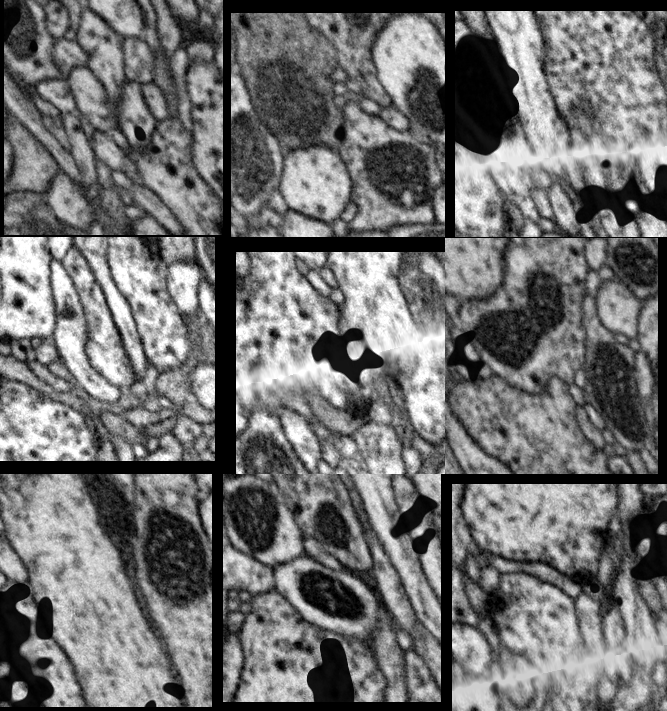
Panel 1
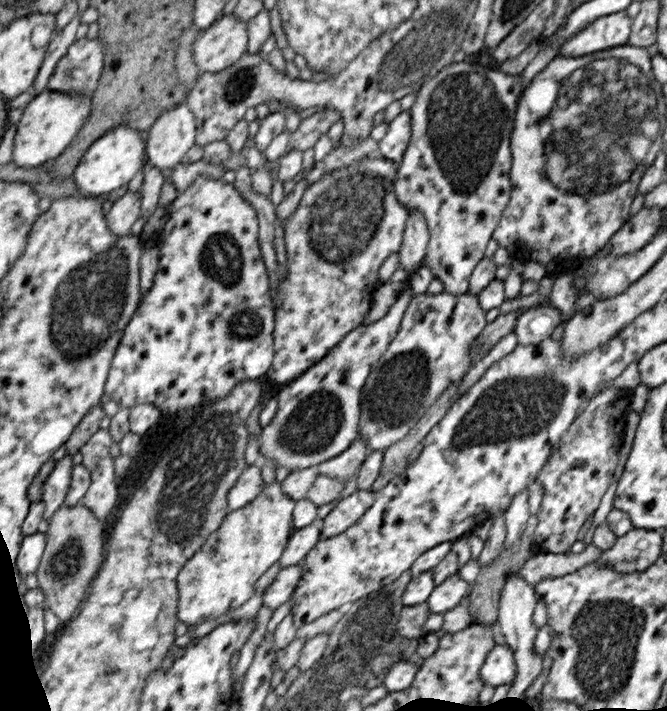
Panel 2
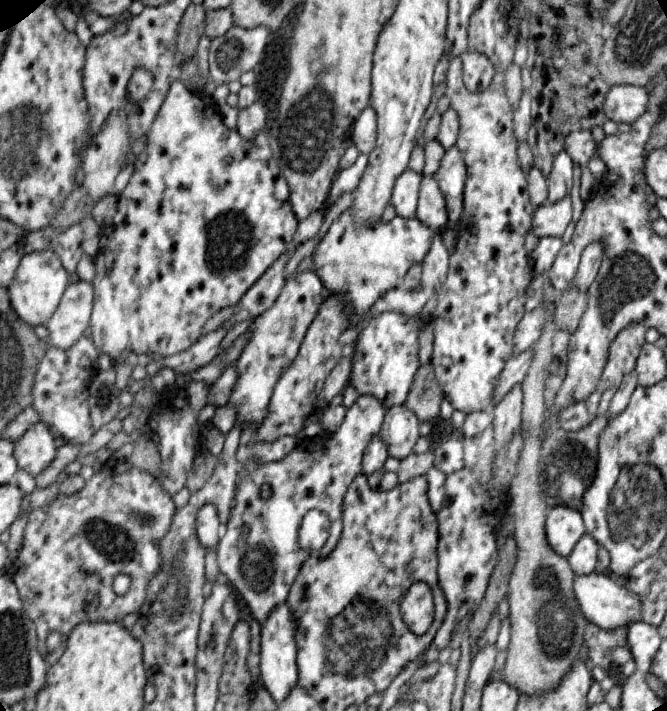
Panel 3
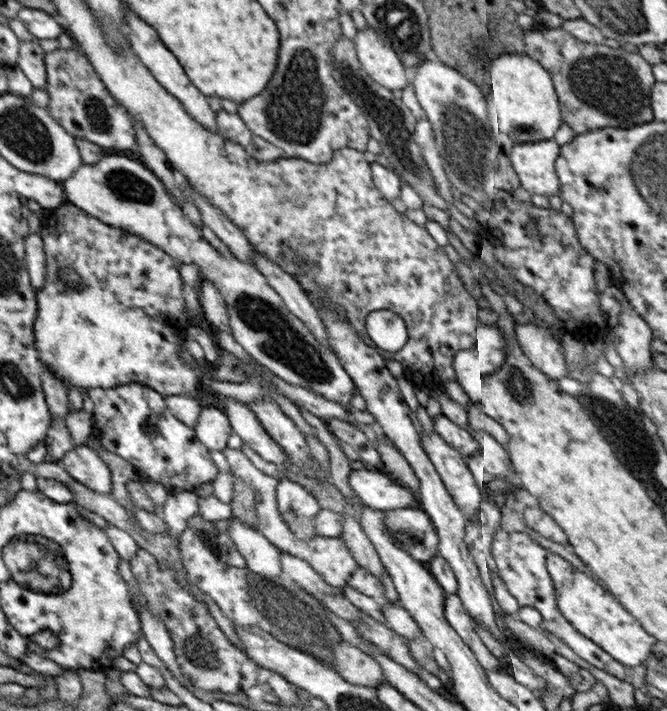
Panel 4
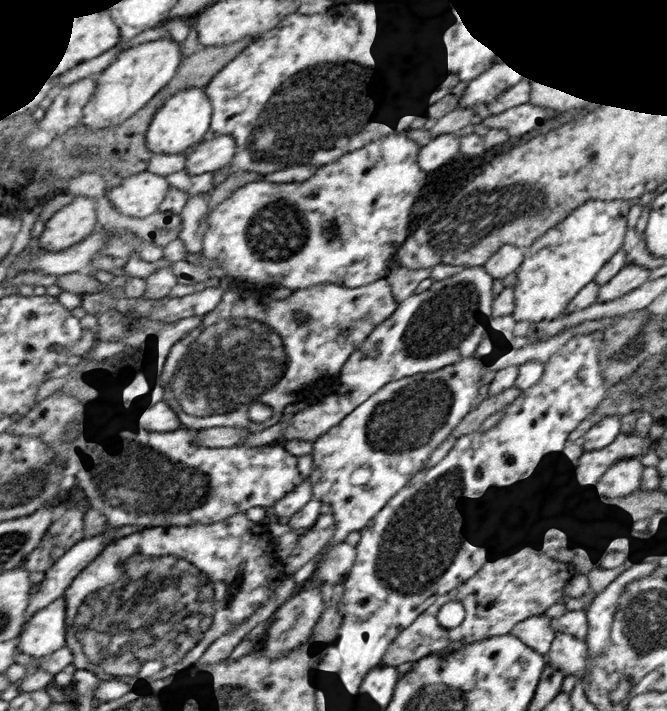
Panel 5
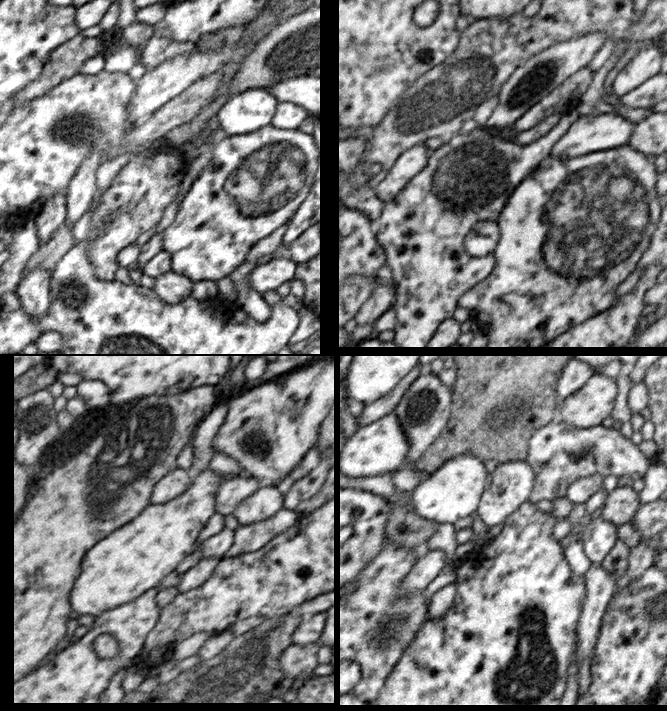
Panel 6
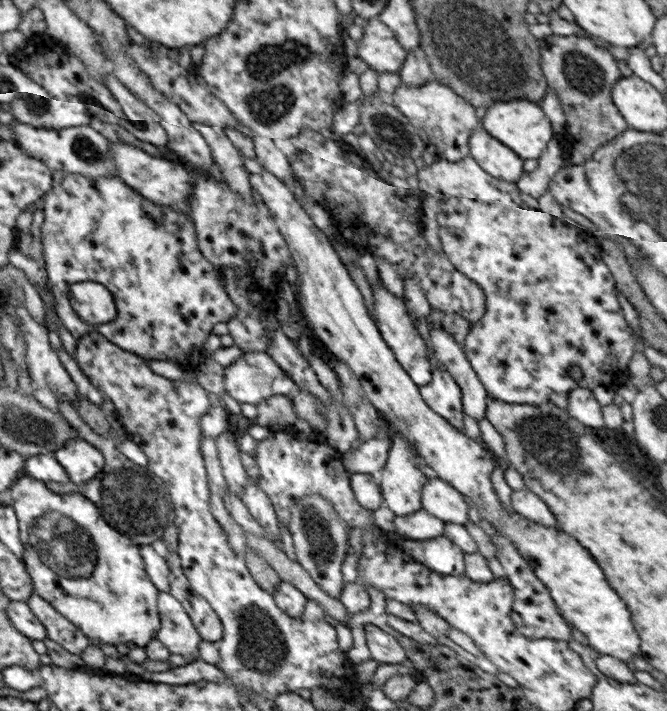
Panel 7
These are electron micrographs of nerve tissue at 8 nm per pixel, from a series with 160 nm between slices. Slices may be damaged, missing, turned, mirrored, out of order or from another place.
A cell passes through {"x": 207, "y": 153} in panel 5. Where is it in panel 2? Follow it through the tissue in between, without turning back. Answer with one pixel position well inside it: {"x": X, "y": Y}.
{"x": 126, "y": 210}

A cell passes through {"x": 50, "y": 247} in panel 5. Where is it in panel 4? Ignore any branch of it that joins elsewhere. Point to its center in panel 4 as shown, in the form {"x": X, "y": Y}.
{"x": 382, "y": 62}

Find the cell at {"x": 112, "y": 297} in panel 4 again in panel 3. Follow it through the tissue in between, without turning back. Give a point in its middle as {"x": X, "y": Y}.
{"x": 388, "y": 541}

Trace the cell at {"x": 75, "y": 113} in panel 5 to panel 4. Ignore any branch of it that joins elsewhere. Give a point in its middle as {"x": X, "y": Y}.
{"x": 597, "y": 87}

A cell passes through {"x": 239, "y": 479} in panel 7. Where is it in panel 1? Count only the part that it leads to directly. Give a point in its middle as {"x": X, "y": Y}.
{"x": 588, "y": 611}

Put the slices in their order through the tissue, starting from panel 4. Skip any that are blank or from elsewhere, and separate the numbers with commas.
4, 1, 7, 3, 6, 2, 5

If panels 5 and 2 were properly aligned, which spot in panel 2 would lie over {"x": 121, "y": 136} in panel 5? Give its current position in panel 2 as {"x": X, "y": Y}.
{"x": 117, "y": 105}

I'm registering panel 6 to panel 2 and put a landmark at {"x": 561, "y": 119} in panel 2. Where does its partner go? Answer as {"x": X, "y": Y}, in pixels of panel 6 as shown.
{"x": 559, "y": 204}

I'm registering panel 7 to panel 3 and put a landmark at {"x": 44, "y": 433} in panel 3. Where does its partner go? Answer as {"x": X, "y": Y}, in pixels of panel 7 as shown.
{"x": 400, "y": 64}

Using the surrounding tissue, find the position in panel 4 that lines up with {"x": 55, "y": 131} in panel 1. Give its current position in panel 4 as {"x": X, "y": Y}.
{"x": 359, "y": 624}

